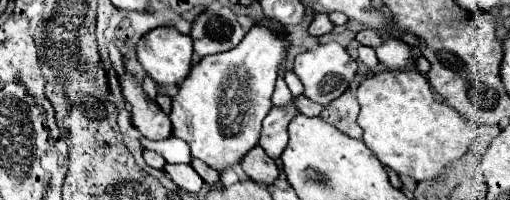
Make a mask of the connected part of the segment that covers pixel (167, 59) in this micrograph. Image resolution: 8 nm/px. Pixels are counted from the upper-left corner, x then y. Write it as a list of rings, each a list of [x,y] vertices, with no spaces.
[[[155,28],[139,40],[137,56],[155,84],[177,86],[191,70],[193,42],[175,28]]]

